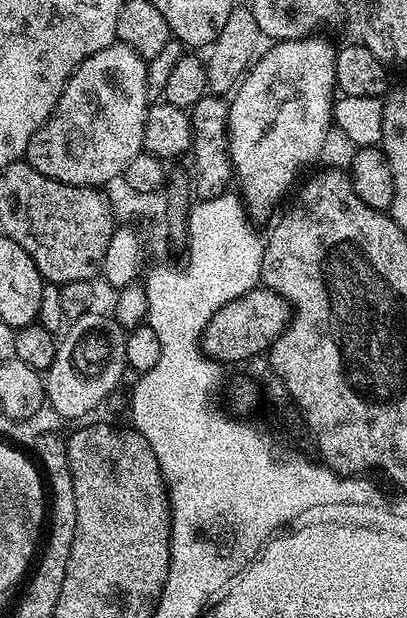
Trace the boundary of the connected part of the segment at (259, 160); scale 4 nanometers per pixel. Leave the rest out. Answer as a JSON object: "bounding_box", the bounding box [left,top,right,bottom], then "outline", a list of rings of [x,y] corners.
{"bounding_box":[228,36,336,215],"outline":[[[324,36],[310,38],[295,38],[289,42],[276,42],[268,52],[256,59],[254,65],[244,74],[242,81],[236,86],[234,93],[228,102],[228,159],[232,161],[235,181],[240,181],[239,193],[246,203],[247,209],[253,215],[264,214],[271,208],[272,202],[276,202],[292,186],[292,181],[299,176],[300,170],[304,170],[324,150],[328,142],[328,129],[334,126],[334,95],[336,89],[336,51],[335,45],[331,46]]]}

